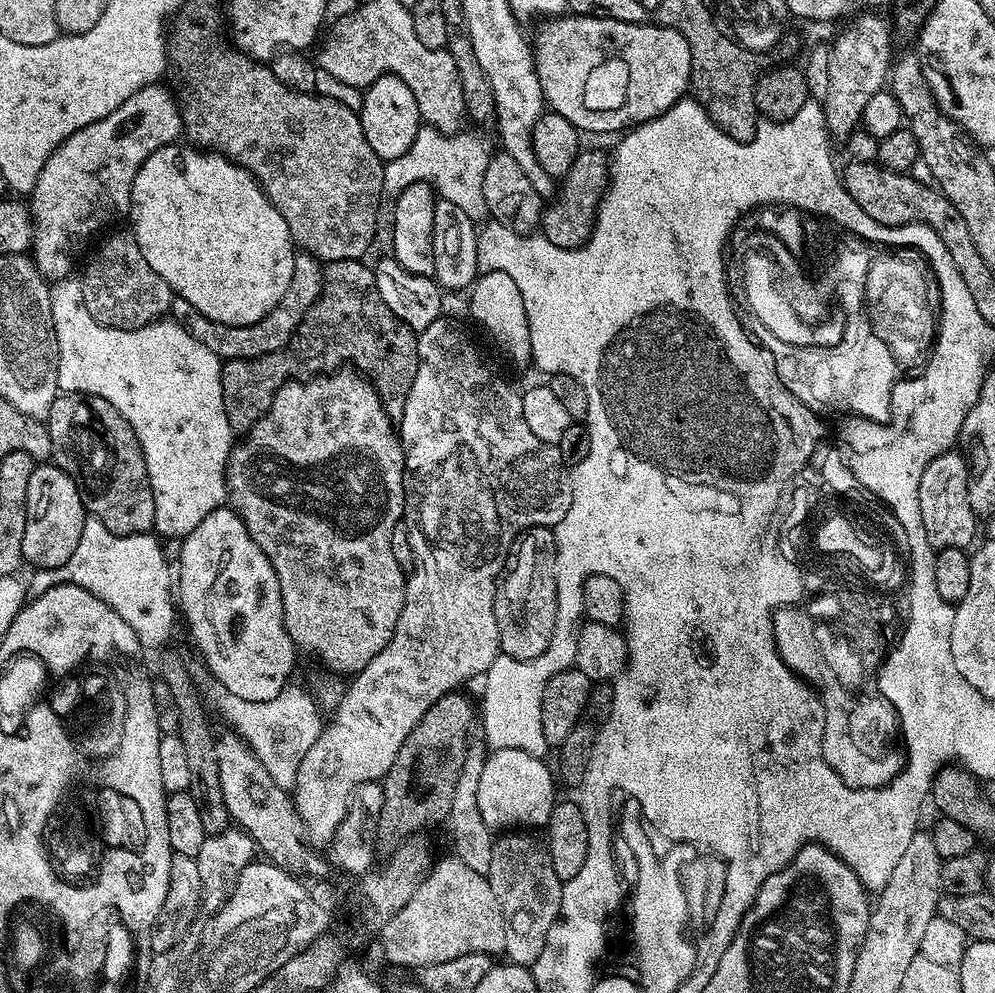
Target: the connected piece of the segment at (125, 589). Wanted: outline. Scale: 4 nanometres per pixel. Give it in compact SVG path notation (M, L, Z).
M87 517L78 540L77 549L60 568L35 569L27 579L27 593L41 596L60 584L82 586L102 599L116 614L125 619L134 630L141 647L161 649L167 645L177 619L175 601L170 601L170 569L163 556L161 541L151 533L115 535L97 519Z

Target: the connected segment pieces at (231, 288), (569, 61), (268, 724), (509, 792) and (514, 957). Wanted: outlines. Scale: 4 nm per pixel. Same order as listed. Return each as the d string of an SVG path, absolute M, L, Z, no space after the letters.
M179 143L164 144L158 150L154 150L154 154L150 154L146 162L142 162L134 178L130 230L135 234L138 246L142 250L142 258L146 258L146 262L150 262L150 270L154 270L154 274L158 274L158 278L162 278L162 282L166 282L166 286L170 286L170 290L179 299L190 302L190 306L194 306L198 314L206 314L206 318L222 322L226 326L250 326L254 322L262 322L262 318L266 318L266 314L270 314L270 310L274 310L274 306L282 302L282 294L290 290L290 278L294 278L297 249L286 226L286 218L278 214L278 210L268 200L267 194L260 188L260 183L245 168L215 150L201 150L195 146L180 147Z
M564 14L559 18L552 18L547 21L548 24L534 38L534 59L536 62L536 73L542 86L545 105L551 111L562 114L566 122L570 122L579 128L581 133L588 132L616 132L623 133L625 130L631 130L638 124L644 124L647 120L652 120L656 116L662 115L670 106L674 106L678 101L685 99L692 83L692 59L690 58L690 46L686 38L676 29L661 28L655 22L649 24L632 24L631 19L615 20L614 18L594 18L593 16L577 16L575 14Z
M289 682L285 684L282 691L274 694L274 698L270 698L266 702L246 702L234 694L230 694L225 688L216 686L213 689L212 704L220 711L221 718L228 723L225 725L230 726L231 731L248 743L249 748L262 762L262 766L266 766L266 774L270 774L270 778L274 778L274 782L280 788L291 789L295 785L298 766L302 762L306 750L310 750L310 746L314 746L314 742L320 737L322 731L322 719L320 720L320 714L316 710L318 706L309 689L307 692L306 689L299 688L296 682Z
M498 748L487 753L482 774L478 778L478 814L482 814L482 822L493 830L532 830L543 829L548 823L552 808L558 803L556 796L557 781L554 774L540 761L541 757L535 752L514 750L513 748Z
M504 834L504 836L495 841L492 846L492 857L490 858L490 870L488 871L488 884L494 890L496 900L500 903L500 909L504 912L504 924L508 929L506 930L506 946L503 950L503 955L507 957L513 964L522 964L525 966L531 966L533 962L538 958L538 954L542 954L542 946L544 945L544 939L546 934L550 930L550 926L560 917L560 907L562 906L562 890L564 889L563 883L558 878L558 874L554 874L554 862L550 862L550 854L547 847L543 843L540 844L536 840L531 840L531 835L528 834Z

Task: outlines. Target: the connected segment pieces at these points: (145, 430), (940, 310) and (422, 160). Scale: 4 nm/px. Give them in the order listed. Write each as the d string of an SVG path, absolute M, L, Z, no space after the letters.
M65 278L57 280L51 285L52 297L50 298L50 306L52 307L52 317L54 318L54 330L56 331L56 341L58 342L58 362L56 363L56 387L61 393L81 392L87 396L97 396L106 402L110 402L110 406L114 406L114 410L118 410L118 414L122 414L122 418L126 418L126 422L130 426L130 430L134 430L134 434L140 443L140 449L144 455L144 461L148 463L148 477L150 478L150 486L154 494L154 528L161 537L186 537L194 530L194 526L198 526L198 522L202 522L202 518L206 518L206 514L210 514L216 508L225 507L228 499L228 483L224 477L224 471L228 465L228 459L232 453L234 443L234 433L230 422L224 413L224 403L222 402L222 378L220 377L220 365L222 363L220 357L215 356L210 350L206 350L206 346L202 346L202 342L198 342L198 338L194 338L187 330L175 320L165 318L163 320L155 320L152 324L147 324L141 328L134 330L118 330L111 328L105 324L98 323L90 314L90 310L86 310L84 299L82 298L82 286L79 279Z
M886 240L880 252L868 255L861 289L861 312L886 347L891 362L930 364L943 343L945 303L935 261L920 244Z
M421 126L418 134L412 137L410 150L402 154L402 158L394 158L387 161L384 166L384 196L395 198L406 190L406 186L411 184L430 184L432 185L437 197L446 202L452 202L458 206L463 213L468 214L475 222L489 219L490 209L486 202L486 193L482 190L482 178L486 178L486 166L488 165L489 149L484 149L484 144L469 130L461 130L454 133L440 131L439 128L431 126Z

